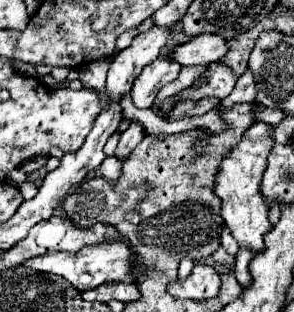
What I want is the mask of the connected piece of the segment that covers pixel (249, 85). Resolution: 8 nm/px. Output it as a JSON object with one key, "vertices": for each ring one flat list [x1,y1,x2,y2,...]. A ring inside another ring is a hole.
{"vertices":[[246,69,246,73,242,77,238,77,236,81,236,87,234,91,230,93,230,97,222,99,220,105,222,107,232,107,236,103,252,103,256,99,256,93,258,93,258,87,256,87,256,81,254,81,254,75,250,69]]}

